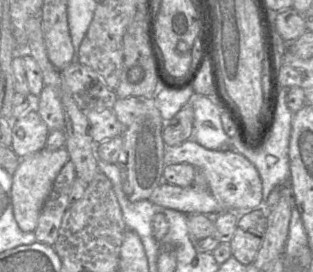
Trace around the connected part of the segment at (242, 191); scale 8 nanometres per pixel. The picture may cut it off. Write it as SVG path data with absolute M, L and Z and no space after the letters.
M194 139L177 146L165 145L164 164L187 163L203 171L209 184L209 191L224 211L243 212L262 207L262 181L256 167L236 151L209 150Z

